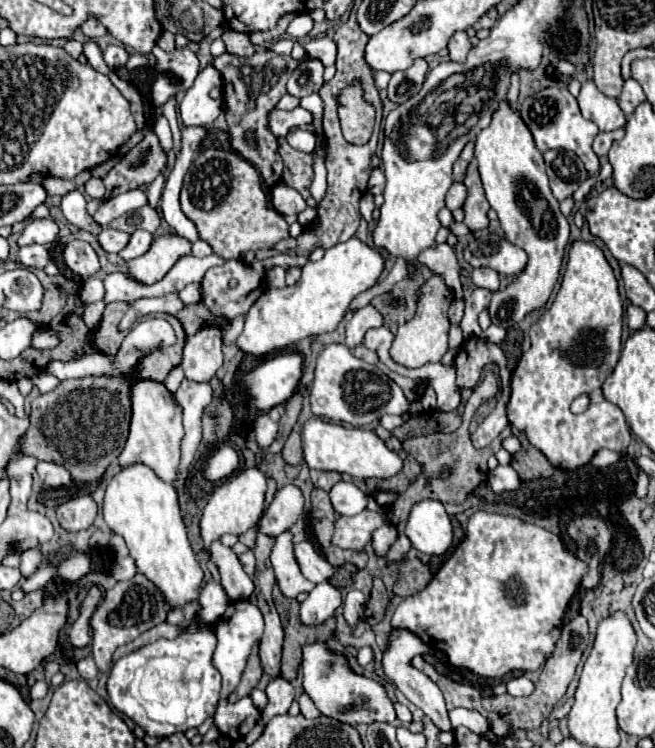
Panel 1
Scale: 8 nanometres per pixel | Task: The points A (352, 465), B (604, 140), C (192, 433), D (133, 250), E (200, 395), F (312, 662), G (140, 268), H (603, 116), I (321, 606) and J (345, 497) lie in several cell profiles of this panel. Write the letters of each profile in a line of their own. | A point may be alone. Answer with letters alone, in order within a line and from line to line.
A
B
C E
D
F
G
H
I
J

